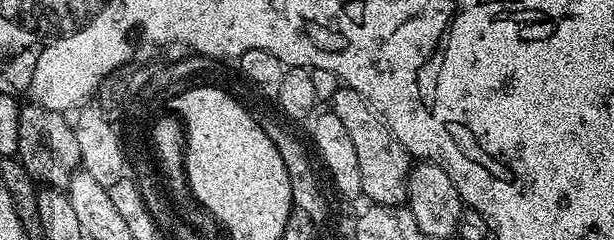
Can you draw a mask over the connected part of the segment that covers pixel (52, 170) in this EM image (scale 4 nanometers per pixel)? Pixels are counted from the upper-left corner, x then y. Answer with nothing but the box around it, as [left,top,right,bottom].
[17,102,82,189]

